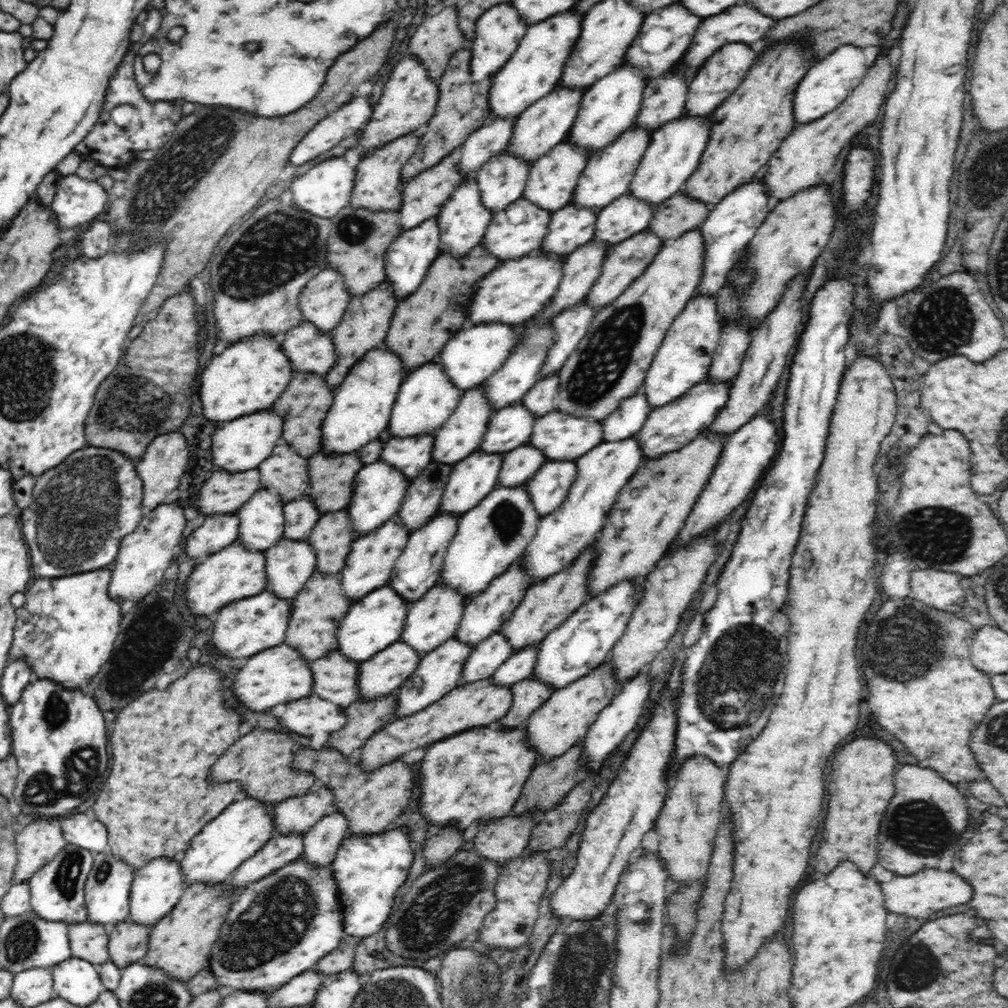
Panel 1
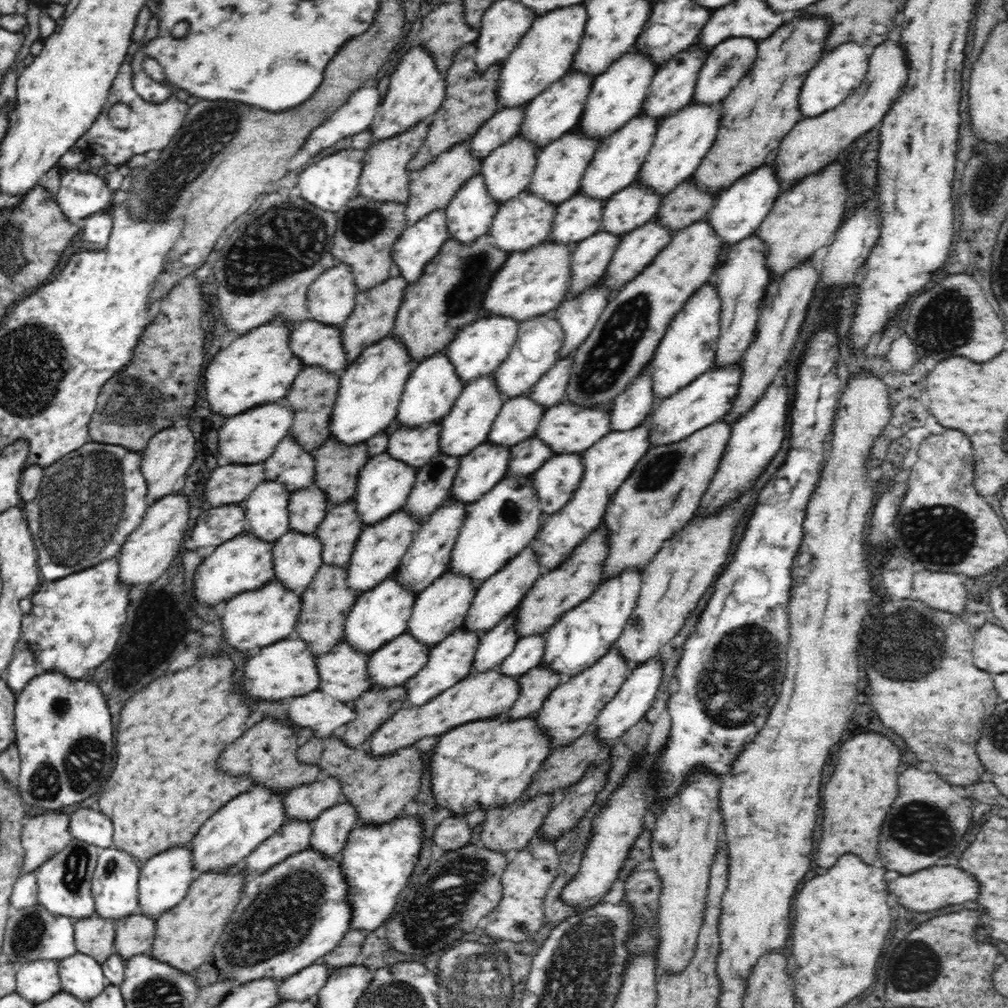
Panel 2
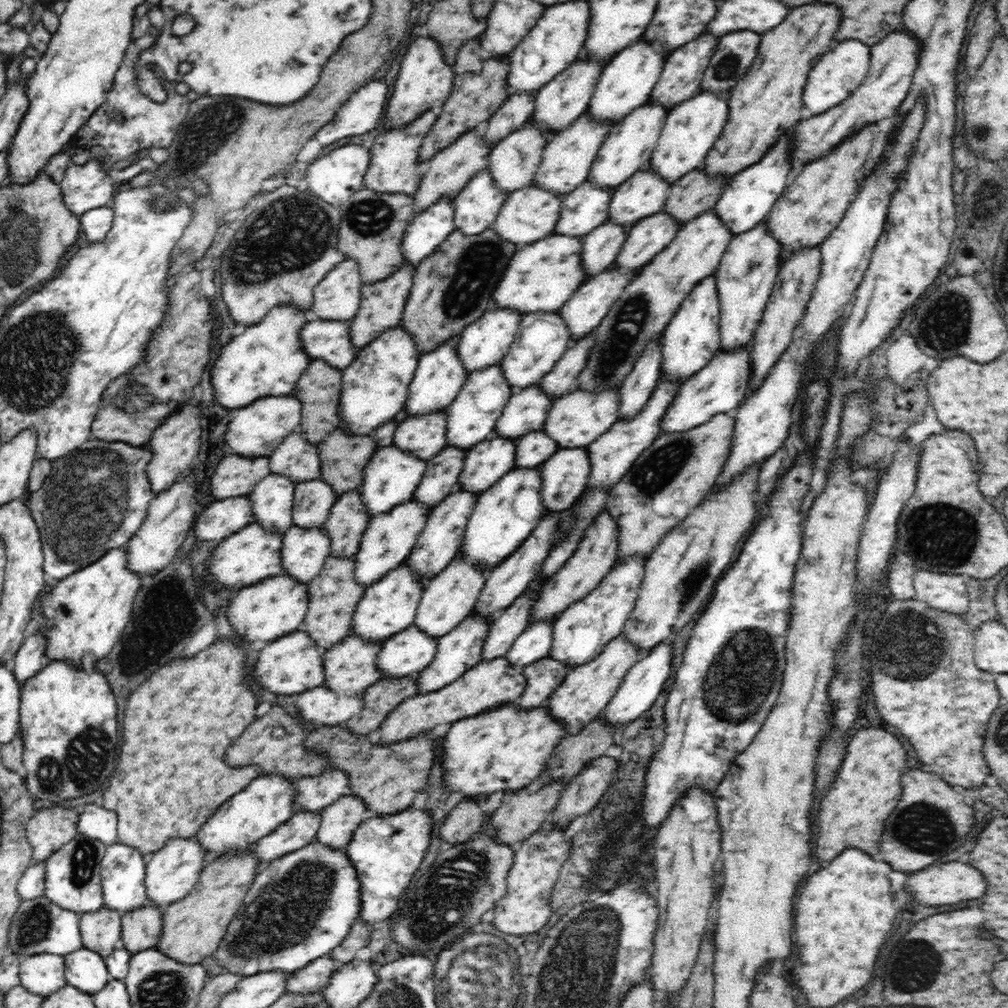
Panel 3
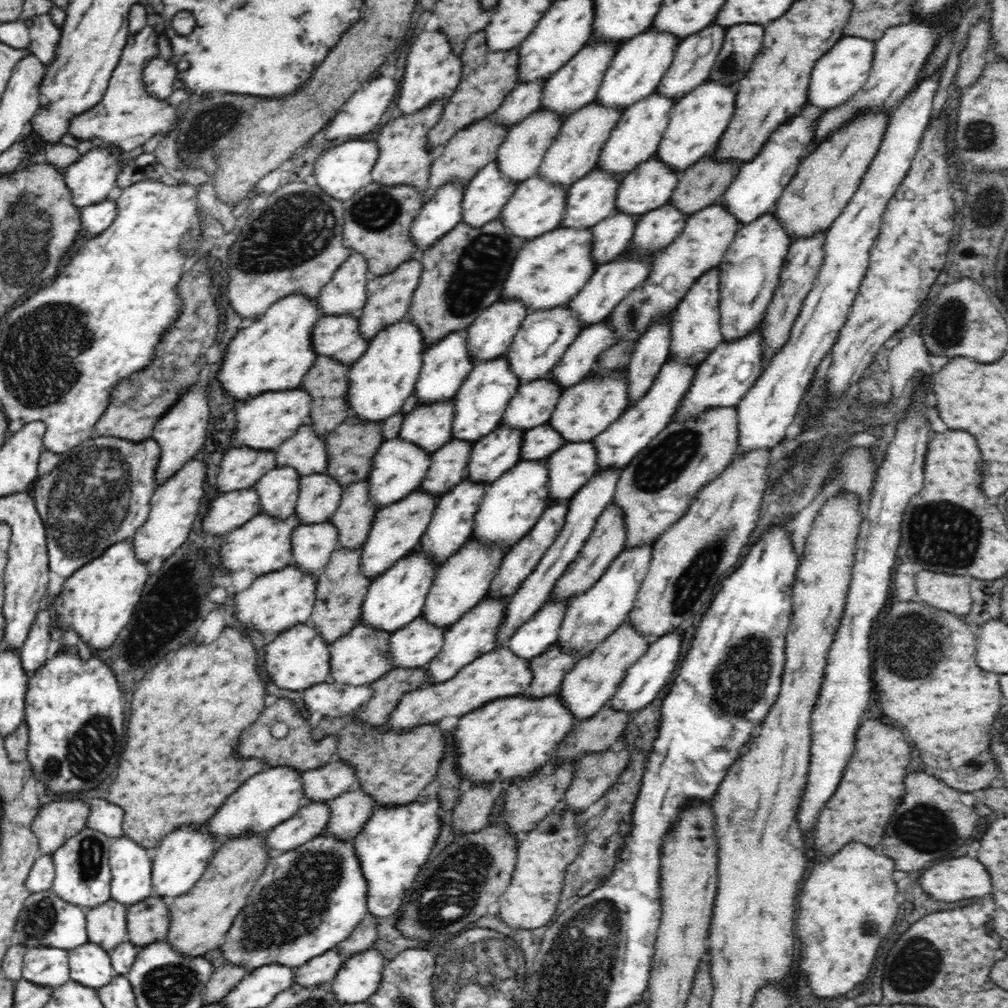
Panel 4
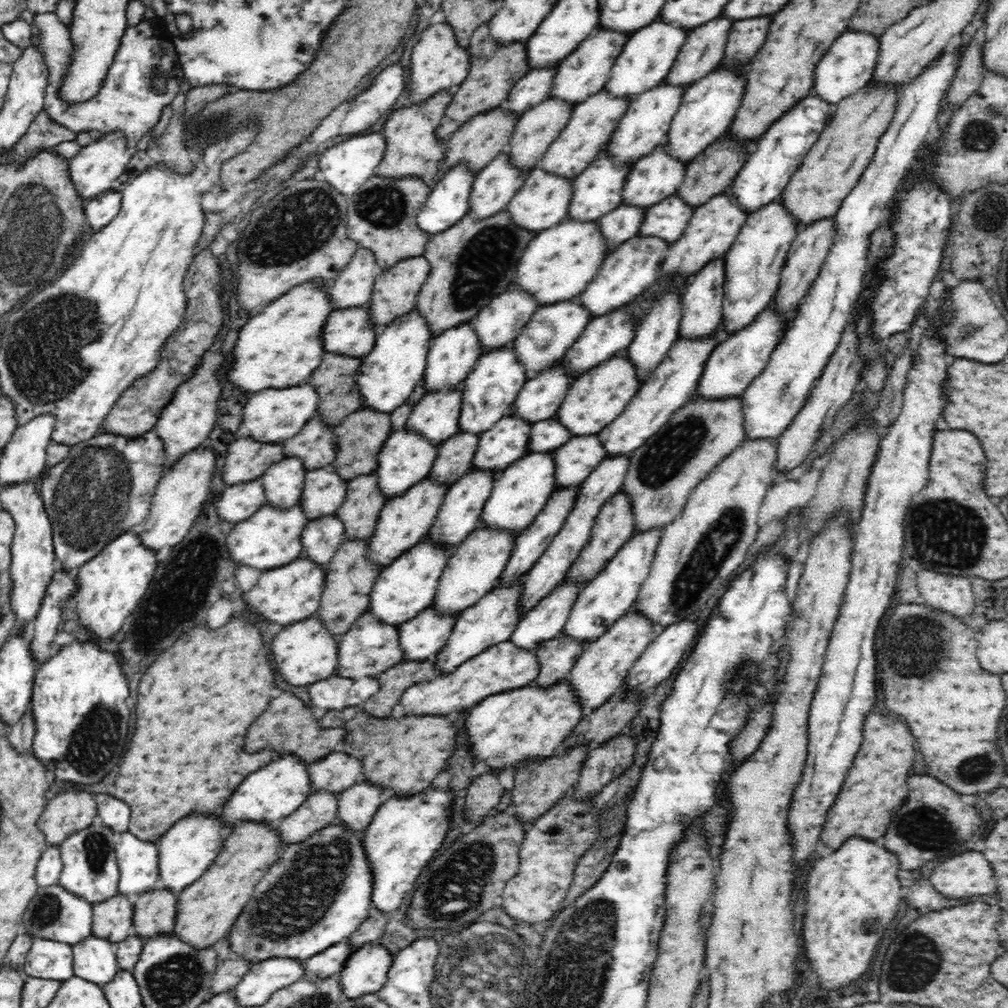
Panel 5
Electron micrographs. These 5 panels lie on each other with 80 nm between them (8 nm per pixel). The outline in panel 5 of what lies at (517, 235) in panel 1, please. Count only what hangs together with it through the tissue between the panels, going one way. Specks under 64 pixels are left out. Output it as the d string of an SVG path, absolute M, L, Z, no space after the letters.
M535 168L528 174L528 178L518 192L510 199L506 209L509 210L510 218L518 226L540 232L540 230L546 230L550 226L556 226L568 219L572 193L572 179L562 178L560 175L554 175L554 172Z

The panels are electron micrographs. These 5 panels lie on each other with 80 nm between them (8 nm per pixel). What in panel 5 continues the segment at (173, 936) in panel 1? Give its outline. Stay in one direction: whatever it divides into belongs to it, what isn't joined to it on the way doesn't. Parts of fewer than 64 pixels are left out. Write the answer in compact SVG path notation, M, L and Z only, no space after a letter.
M253 819L233 827L223 845L222 852L206 872L177 895L177 917L172 932L192 948L212 946L229 934L242 908L252 898L254 886L279 859L276 854L282 846L272 826L258 824Z

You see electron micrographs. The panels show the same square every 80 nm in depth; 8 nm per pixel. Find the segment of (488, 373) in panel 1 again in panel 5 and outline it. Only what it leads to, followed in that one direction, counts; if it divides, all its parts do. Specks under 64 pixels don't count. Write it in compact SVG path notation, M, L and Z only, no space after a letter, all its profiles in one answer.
M511 286L502 294L498 294L496 298L492 298L492 302L488 306L482 307L482 310L471 322L479 338L481 351L486 353L511 343L525 328L525 324L537 312L538 307L540 307L539 302L535 296L529 294L529 291L522 290L519 286Z

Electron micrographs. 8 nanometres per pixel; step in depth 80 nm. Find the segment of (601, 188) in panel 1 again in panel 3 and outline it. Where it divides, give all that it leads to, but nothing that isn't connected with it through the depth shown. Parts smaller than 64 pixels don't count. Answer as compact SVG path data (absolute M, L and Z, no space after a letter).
M648 102L628 114L622 123L612 125L596 160L592 162L590 174L587 178L596 182L597 186L613 190L618 188L622 182L626 182L627 178L648 166L665 126L668 113L668 109L664 109L662 106L650 105L650 102Z

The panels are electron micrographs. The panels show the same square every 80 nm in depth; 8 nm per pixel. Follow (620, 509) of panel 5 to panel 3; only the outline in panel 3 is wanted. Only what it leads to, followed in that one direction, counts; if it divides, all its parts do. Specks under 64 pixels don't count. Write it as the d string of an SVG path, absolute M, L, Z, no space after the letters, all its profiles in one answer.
M607 510L593 520L580 539L575 553L560 567L560 572L550 576L542 584L542 590L532 606L532 616L529 618L528 625L538 620L550 620L556 617L572 604L583 600L600 585L617 562L619 532L616 519Z

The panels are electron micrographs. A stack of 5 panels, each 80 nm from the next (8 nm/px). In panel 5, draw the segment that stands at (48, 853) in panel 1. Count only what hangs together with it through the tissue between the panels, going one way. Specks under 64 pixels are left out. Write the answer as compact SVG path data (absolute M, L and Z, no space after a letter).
M70 789L46 803L37 825L45 834L47 846L59 846L68 836L88 828L96 815L93 795Z

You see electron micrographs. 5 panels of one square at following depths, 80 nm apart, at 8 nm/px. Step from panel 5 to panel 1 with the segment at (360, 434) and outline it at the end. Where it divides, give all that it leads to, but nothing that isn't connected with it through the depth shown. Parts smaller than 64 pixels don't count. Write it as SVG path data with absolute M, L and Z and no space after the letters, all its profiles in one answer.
M320 450L307 458L309 474L308 497L313 500L316 508L322 515L328 512L336 512L347 508L353 493L353 484L358 471L364 466L361 463L359 451L350 454L329 454L328 451Z

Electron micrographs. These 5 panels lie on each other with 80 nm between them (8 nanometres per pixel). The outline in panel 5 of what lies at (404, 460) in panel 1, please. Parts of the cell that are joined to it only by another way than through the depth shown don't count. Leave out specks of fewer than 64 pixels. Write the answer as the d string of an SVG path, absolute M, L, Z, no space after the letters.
M460 386L428 392L412 407L405 426L439 446L460 431L461 406Z

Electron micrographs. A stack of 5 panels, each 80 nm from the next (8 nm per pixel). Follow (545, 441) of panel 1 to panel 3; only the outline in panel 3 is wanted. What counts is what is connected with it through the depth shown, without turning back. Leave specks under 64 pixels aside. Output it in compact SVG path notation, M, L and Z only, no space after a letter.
M582 387L568 392L552 403L541 428L562 448L585 448L619 420L620 395L617 387L602 391L588 391Z

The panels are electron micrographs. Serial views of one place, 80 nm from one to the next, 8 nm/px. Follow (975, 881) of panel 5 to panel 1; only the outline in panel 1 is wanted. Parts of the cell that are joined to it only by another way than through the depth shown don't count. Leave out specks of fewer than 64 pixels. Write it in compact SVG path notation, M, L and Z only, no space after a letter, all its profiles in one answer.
M922 870L916 872L914 876L894 874L890 882L882 884L882 892L886 894L886 910L912 918L928 918L938 910L966 904L972 898L972 886L966 880L962 880L954 872L940 872L940 870Z

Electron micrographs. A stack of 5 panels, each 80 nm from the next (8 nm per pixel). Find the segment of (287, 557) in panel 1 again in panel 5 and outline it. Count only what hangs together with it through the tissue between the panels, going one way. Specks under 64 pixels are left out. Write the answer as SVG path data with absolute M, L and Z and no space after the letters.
M335 514L311 520L301 534L301 556L326 566L338 547L346 540L344 525Z

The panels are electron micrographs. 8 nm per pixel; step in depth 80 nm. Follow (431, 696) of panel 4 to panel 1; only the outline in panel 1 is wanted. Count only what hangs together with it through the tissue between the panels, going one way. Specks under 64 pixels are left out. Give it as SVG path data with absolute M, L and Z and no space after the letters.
M482 678L476 682L460 683L434 702L431 706L420 710L417 714L403 716L392 720L382 730L378 730L368 738L361 748L361 766L365 770L378 770L383 763L394 762L402 754L428 746L462 730L470 730L474 726L488 726L490 722L502 719L510 710L513 701L513 686L498 686L492 678Z

